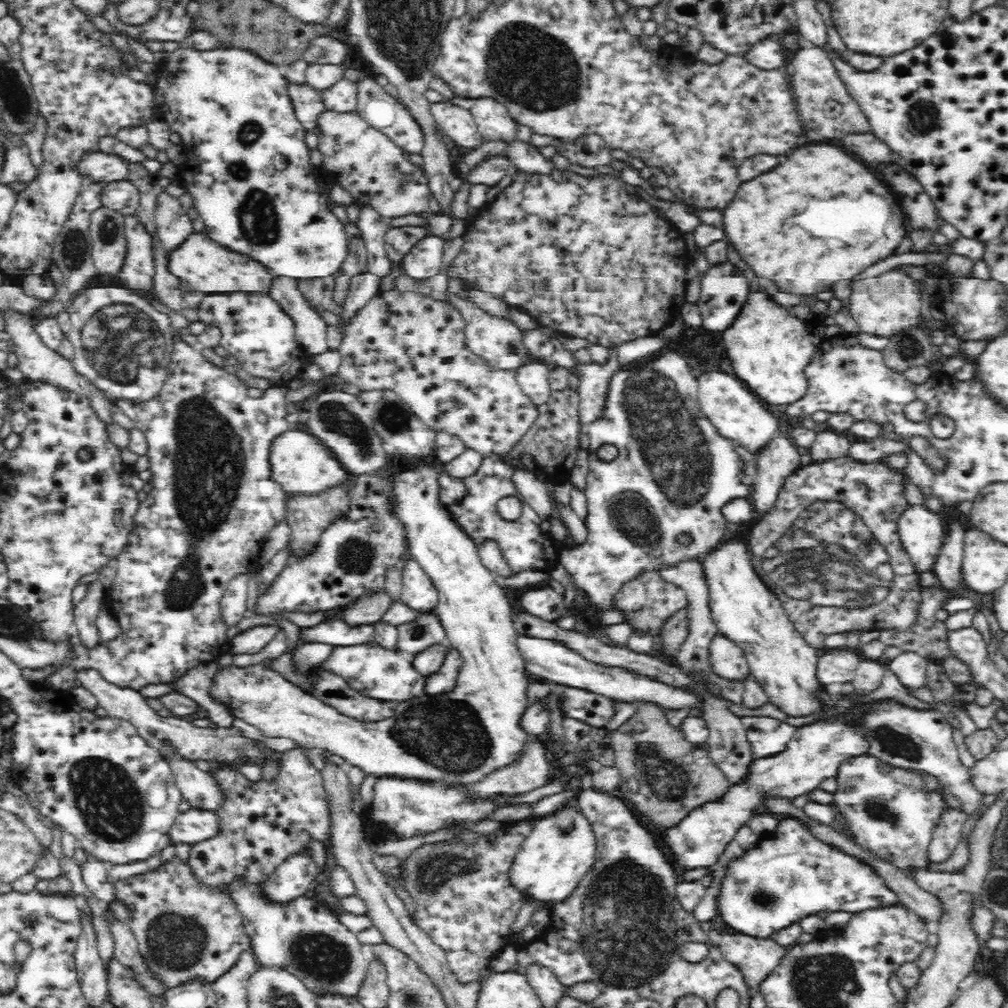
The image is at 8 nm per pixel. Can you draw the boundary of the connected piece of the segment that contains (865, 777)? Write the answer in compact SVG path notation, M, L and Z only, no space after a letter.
M870 754L848 758L835 779L837 789L834 795L833 804L820 804L820 802L808 802L803 807L804 812L810 818L814 818L821 823L835 826L836 814L840 812L850 823L850 830L842 830L844 833L854 837L860 845L868 847L878 855L890 859L894 865L902 867L909 874L909 868L925 868L929 862L928 845L932 842L933 828L940 822L940 816L946 808L946 803L940 793L942 786L930 774L916 773L910 769L901 769L887 762L884 762Z

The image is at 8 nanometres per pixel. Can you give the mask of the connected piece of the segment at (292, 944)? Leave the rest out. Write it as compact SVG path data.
M242 875L226 883L225 888L229 890L229 895L241 912L244 928L250 937L251 947L254 955L258 957L259 965L286 967L292 973L297 974L314 994L326 991L350 996L357 994L366 976L371 957L368 949L358 941L357 933L350 932L332 912L305 895L290 899L285 903L274 901L264 893L262 883L246 881L246 877Z

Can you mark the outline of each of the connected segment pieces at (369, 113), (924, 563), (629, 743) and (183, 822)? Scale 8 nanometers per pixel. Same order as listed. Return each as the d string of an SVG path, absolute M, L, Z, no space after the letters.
M362 76L356 80L358 82L358 104L356 108L358 114L373 127L378 127L378 130L384 131L394 143L402 147L402 150L410 154L420 154L423 149L422 129L401 101L390 96L372 77Z
M909 503L902 511L902 514L899 514L897 533L899 534L899 540L904 550L907 552L907 556L910 557L911 564L915 566L917 572L920 574L932 571L945 534L945 529L940 516L938 516L938 512L933 513L922 503Z
M636 703L638 713L631 716L611 735L614 765L622 773L617 793L634 810L640 810L656 826L674 826L696 808L716 803L728 792L731 784L714 764L704 747L688 742L683 733L668 724L664 710L653 703Z
M191 808L179 813L169 828L170 844L193 845L220 834L220 819L216 811Z

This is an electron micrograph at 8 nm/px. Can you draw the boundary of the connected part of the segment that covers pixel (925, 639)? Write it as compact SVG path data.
M918 614L916 622L905 629L880 629L879 639L886 645L898 647L901 651L914 651L926 657L932 654L936 659L943 661L954 658L946 644L948 629L942 620L922 618Z

